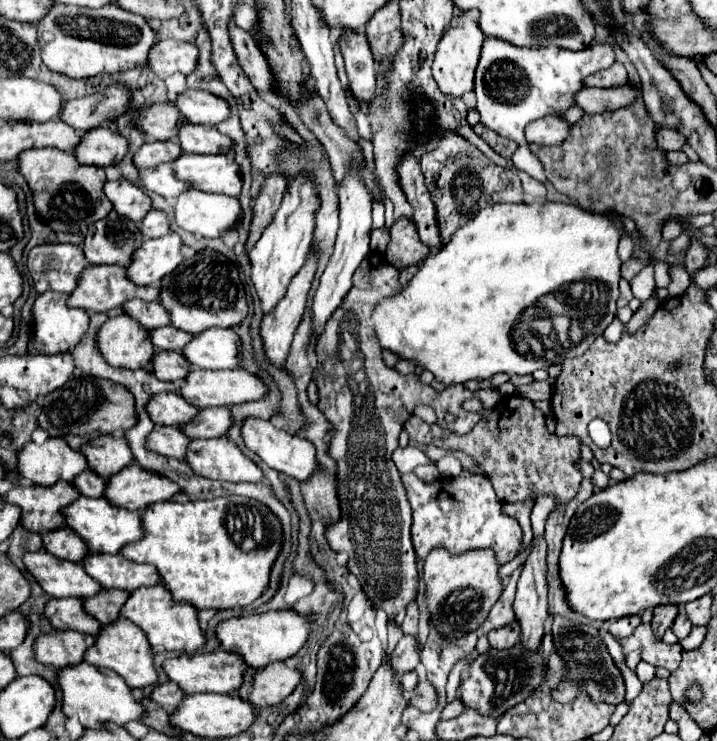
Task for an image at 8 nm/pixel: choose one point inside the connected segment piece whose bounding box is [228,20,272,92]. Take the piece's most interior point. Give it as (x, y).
(255, 66)

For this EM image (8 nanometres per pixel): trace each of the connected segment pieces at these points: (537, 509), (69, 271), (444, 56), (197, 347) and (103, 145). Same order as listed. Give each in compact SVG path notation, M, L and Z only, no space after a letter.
M542 494L536 498L536 504L534 504L534 510L532 510L532 530L534 530L534 536L538 534L544 534L544 524L546 524L546 516L548 516L548 510L552 510L556 506L556 496L554 494Z
M42 244L28 254L28 272L38 294L46 290L70 294L84 270L84 254L72 244Z
M476 10L460 12L458 14L458 26L456 28L448 26L444 38L438 44L432 74L434 74L438 88L446 96L462 98L466 92L472 90L472 80L474 80L476 64L480 60L480 48L482 48L482 42L484 42L484 34L478 28L478 16L480 16L480 12L476 12Z
M208 328L188 342L182 350L184 358L196 368L228 370L240 364L240 338L232 328Z
M92 128L82 134L78 148L74 148L74 156L80 164L94 164L100 168L118 164L128 152L128 140L124 140L118 132L104 128Z

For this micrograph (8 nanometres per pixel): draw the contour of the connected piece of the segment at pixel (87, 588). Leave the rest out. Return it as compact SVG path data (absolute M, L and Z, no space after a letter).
M38 550L26 552L22 556L26 570L36 578L42 590L52 598L86 598L100 592L100 584L92 580L80 564L74 562L60 562L56 556Z

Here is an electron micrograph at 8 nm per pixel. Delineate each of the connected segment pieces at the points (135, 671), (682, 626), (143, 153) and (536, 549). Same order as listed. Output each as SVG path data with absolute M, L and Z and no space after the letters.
M118 618L112 624L106 624L100 628L100 632L94 640L94 646L84 652L84 660L88 664L114 670L116 674L120 674L124 678L124 682L130 688L146 688L158 680L158 674L152 666L152 650L146 640L146 634L140 628L136 628L136 624L132 624L130 620L124 620L124 618Z
M680 610L678 616L676 616L676 620L674 620L674 624L672 624L672 632L682 640L682 638L686 638L690 634L690 630L692 630L692 622L684 614L684 610Z
M166 140L166 142L148 142L142 144L140 150L134 154L132 162L136 168L154 168L158 164L170 164L180 156L180 144Z
M542 536L534 538L532 550L524 562L520 580L518 580L518 590L516 590L516 600L514 600L514 614L516 620L520 622L520 644L528 648L530 652L536 652L540 648L542 636L544 636L544 622L548 620L548 598L546 598L546 542Z

